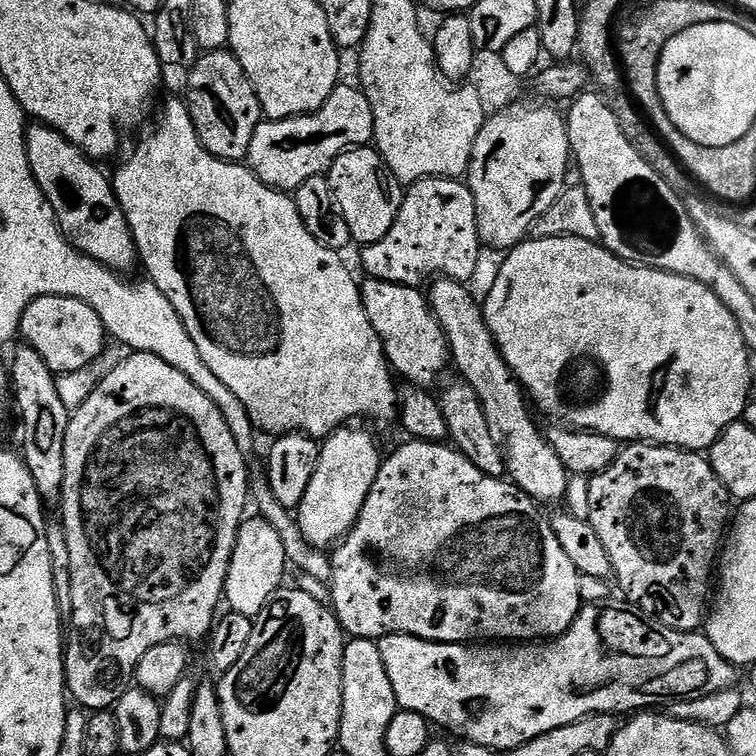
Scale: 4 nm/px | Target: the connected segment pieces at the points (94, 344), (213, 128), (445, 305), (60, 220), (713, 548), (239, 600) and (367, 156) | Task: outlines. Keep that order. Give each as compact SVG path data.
M43 296L30 302L20 319L18 336L23 343L42 354L42 362L50 366L53 374L90 366L90 362L101 356L106 347L102 318L98 318L98 314L94 314L86 302L78 302L78 298L69 296Z
M231 50L204 52L192 65L188 76L186 103L194 130L211 156L233 162L247 161L254 130L262 123L258 94L242 70L242 62Z
M436 278L431 281L430 303L432 313L436 315L436 321L442 326L444 337L448 339L448 350L451 363L457 368L459 379L470 382L482 402L482 411L486 414L486 423L490 426L490 434L494 437L494 443L498 445L498 450L502 450L504 455L504 467L506 476L511 483L519 486L531 500L535 500L541 506L547 504L560 504L564 499L568 489L570 474L566 466L562 466L562 458L554 454L554 446L548 440L547 435L536 425L536 420L532 417L533 409L530 407L529 397L523 388L520 387L519 380L512 374L512 367L504 361L504 355L500 353L500 347L496 344L496 337L488 329L488 323L484 321L484 309L482 304L475 301L468 292L467 287L461 281L447 278Z
M36 122L27 129L26 154L30 158L30 170L38 186L46 194L56 215L56 222L64 237L83 256L89 256L111 268L113 272L128 274L138 260L136 243L128 228L126 214L116 200L112 181L99 163L85 156L81 148L75 148L58 130Z
M632 442L621 447L613 464L591 477L588 485L588 521L594 526L594 534L602 538L606 554L610 554L615 583L620 583L621 590L645 617L655 618L663 627L679 632L700 632L710 611L714 573L734 516L734 501L718 474L714 474L711 463L701 453L686 448Z
M259 514L253 515L253 520L252 517L245 519L236 535L234 554L230 558L230 570L224 583L223 599L227 607L238 614L255 618L271 602L272 596L280 591L285 583L284 568L288 567L286 546L282 546L278 530L274 530L274 526L270 526L270 522L263 520Z
M375 147L349 148L335 160L326 175L334 202L338 210L342 210L342 218L346 218L346 226L350 226L350 234L357 245L373 244L390 234L390 226L394 226L398 218L406 188L388 169Z

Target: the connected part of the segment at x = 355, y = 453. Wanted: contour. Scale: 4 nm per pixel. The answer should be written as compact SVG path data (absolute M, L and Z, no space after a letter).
M356 426L337 428L323 441L320 461L314 478L310 478L306 498L302 498L299 508L294 512L302 530L302 538L306 538L310 546L321 550L339 544L358 522L358 514L362 514L362 506L378 478L382 463L382 451L372 441L371 434L352 427Z

